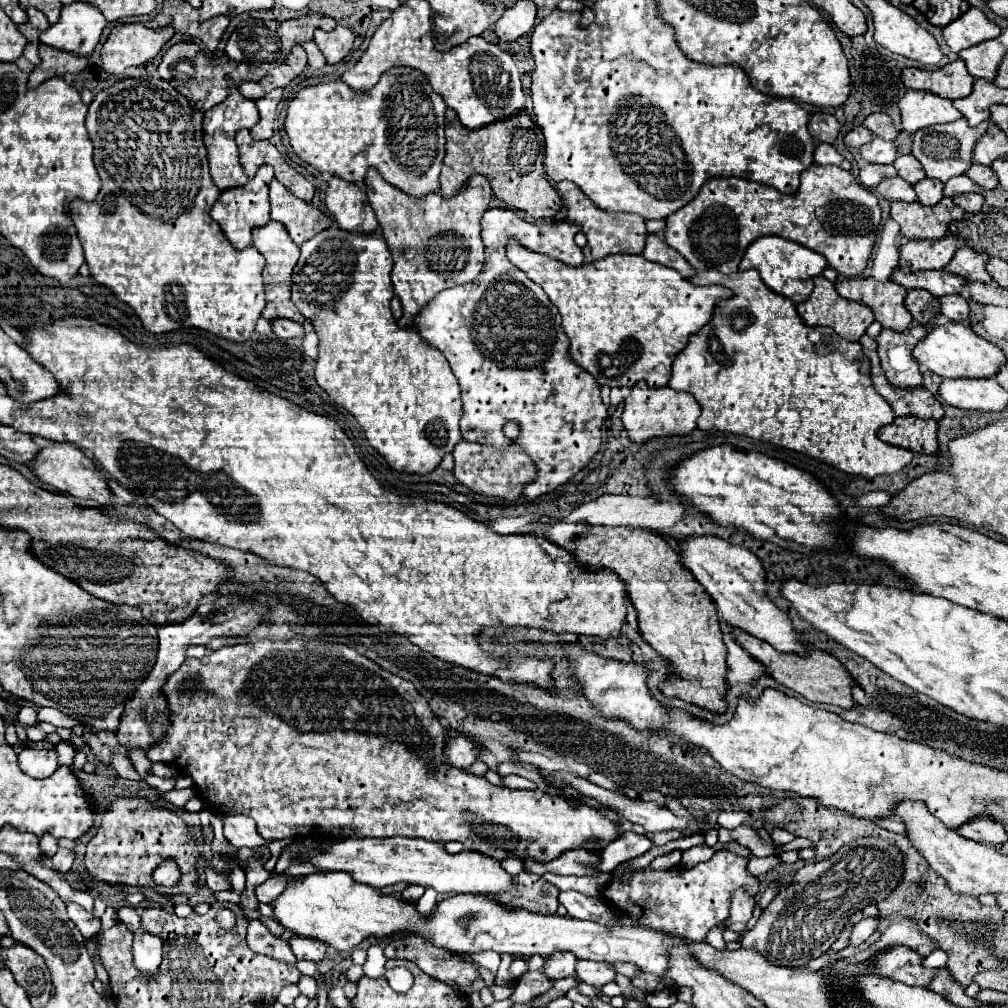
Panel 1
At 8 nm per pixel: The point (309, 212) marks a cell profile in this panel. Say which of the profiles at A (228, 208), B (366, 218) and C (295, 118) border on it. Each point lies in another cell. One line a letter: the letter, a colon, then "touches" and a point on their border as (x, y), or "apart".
A: touches (269, 198)
B: touches (332, 219)
C: apart

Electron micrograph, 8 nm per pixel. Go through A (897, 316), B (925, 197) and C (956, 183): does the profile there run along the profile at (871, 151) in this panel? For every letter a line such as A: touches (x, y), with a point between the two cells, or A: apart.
A: apart
B: apart
C: apart

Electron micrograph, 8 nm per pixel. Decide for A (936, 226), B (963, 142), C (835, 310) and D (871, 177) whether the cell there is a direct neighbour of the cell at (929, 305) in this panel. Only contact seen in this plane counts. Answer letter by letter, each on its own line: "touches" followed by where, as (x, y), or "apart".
A: apart
B: apart
C: apart
D: apart

